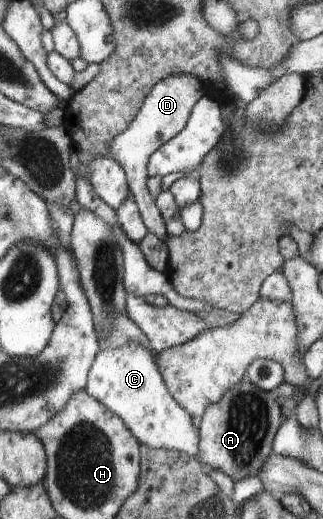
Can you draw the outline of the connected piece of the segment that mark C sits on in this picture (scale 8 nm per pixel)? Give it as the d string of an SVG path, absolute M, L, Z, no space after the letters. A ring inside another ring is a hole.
M130 342L121 348L100 350L90 368L86 391L118 416L140 445L176 450L195 459L199 456L200 429L169 394L154 353L143 344Z

